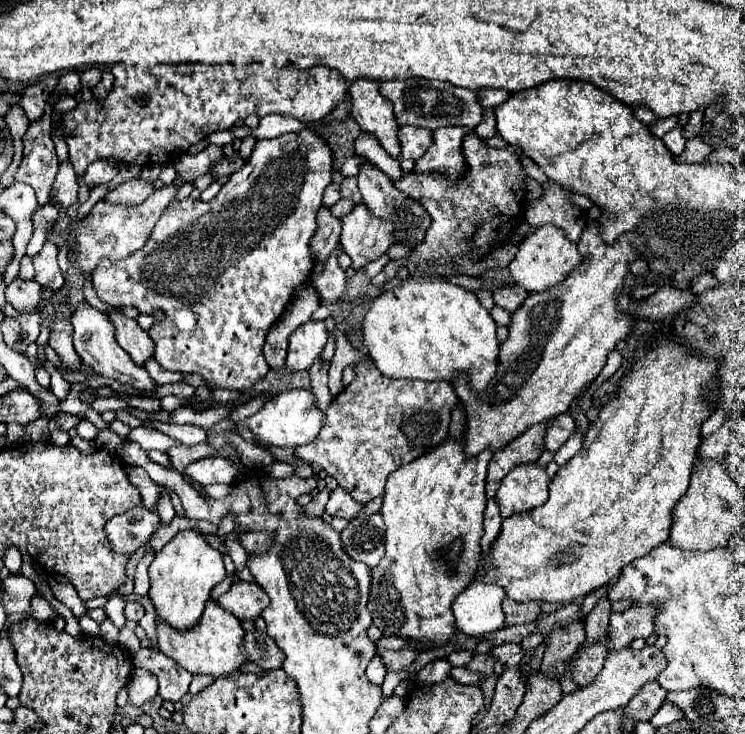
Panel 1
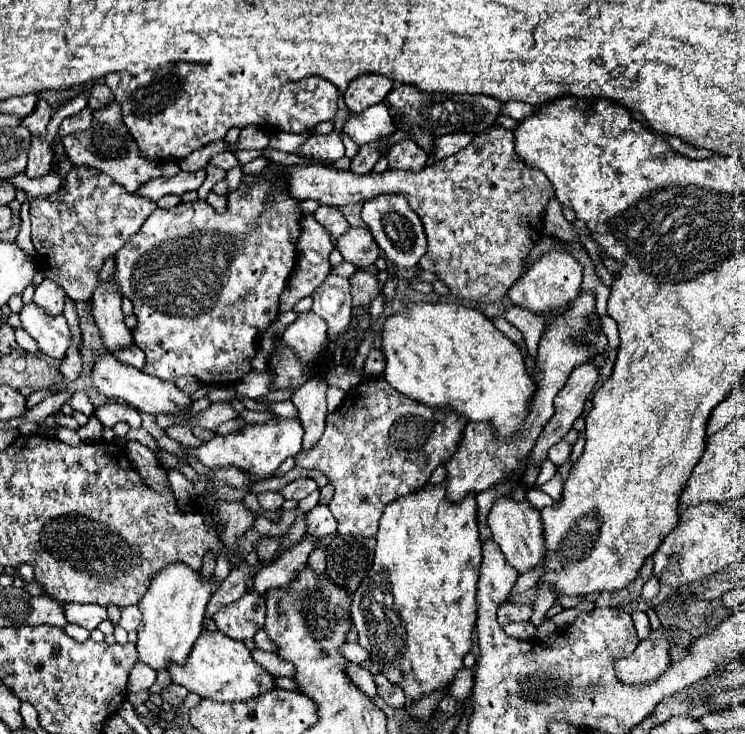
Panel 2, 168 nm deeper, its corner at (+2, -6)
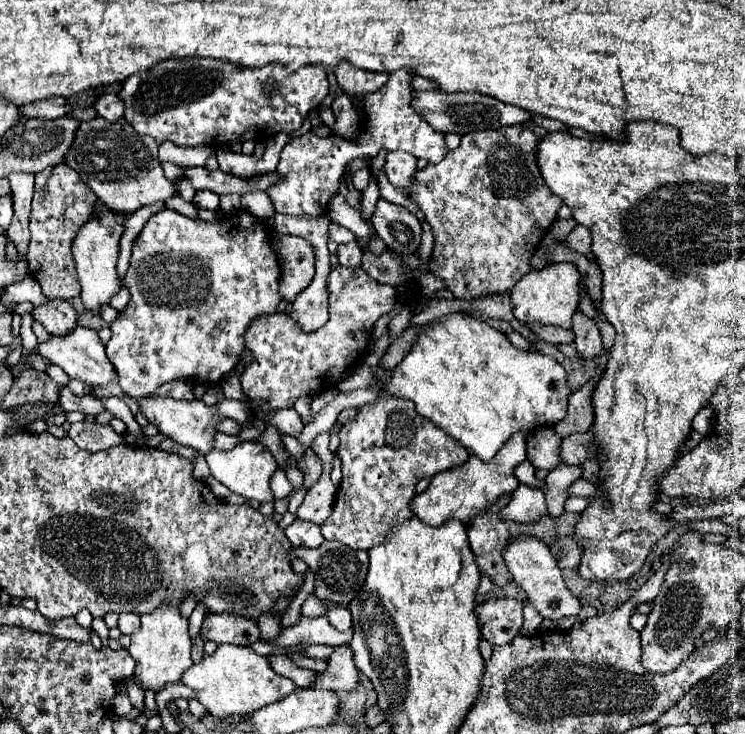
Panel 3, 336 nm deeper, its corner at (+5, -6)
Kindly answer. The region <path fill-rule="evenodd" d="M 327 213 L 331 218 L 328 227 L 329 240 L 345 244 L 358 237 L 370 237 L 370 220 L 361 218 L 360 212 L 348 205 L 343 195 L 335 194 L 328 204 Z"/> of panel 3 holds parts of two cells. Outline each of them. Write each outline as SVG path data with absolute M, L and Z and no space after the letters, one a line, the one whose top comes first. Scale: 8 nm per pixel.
M335 194L328 204L327 213L331 218L331 222L342 225L353 232L358 237L370 237L372 224L370 220L361 218L360 212L348 205L348 202L343 195Z
M329 222L328 237L329 240L338 244L350 243L350 241L356 240L356 235L353 232L335 222Z

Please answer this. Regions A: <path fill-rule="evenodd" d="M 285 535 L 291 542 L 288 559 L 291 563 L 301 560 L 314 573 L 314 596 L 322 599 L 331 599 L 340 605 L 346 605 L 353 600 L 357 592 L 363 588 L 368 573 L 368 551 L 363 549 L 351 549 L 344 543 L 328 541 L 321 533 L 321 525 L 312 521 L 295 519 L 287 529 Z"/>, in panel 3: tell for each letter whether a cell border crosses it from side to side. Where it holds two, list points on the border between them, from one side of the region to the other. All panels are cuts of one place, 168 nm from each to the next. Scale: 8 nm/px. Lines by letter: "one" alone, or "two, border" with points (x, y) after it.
A: two, border (325, 540), (314, 548), (291, 546)

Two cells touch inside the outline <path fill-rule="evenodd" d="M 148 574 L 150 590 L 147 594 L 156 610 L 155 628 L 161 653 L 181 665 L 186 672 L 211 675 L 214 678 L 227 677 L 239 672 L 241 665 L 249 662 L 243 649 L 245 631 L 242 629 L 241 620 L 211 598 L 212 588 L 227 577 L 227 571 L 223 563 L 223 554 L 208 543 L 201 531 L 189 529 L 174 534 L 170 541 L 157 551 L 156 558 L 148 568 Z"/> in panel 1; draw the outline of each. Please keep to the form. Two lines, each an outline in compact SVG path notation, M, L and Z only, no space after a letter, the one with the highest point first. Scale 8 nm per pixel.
M183 530L157 551L148 568L150 590L147 593L154 606L155 617L176 629L186 630L199 621L211 591L227 577L223 554L204 538L201 531Z
M209 598L205 603L202 616L194 626L186 630L176 629L169 625L169 622L157 618L155 628L160 652L191 674L211 675L214 678L227 677L239 672L241 665L249 662L243 649L245 631L242 629L241 620L227 612L214 598Z

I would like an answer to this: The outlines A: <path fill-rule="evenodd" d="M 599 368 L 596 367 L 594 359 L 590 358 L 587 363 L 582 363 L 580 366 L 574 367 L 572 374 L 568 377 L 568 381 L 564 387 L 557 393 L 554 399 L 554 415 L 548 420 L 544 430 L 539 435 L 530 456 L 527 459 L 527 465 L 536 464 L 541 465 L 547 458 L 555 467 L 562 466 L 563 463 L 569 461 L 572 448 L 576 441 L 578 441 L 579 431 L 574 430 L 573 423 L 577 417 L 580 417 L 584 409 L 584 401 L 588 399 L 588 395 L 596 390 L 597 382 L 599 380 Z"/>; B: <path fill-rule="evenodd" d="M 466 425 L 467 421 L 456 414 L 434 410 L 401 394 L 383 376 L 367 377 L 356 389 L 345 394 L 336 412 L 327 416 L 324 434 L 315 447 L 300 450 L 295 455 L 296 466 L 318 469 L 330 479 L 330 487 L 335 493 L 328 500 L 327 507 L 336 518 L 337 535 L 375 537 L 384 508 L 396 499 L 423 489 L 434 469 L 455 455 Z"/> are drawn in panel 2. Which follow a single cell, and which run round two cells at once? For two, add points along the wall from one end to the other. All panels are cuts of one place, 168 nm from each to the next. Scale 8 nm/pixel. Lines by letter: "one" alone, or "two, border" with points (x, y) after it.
A: two, border (572, 429), (547, 451), (547, 457)
B: one

